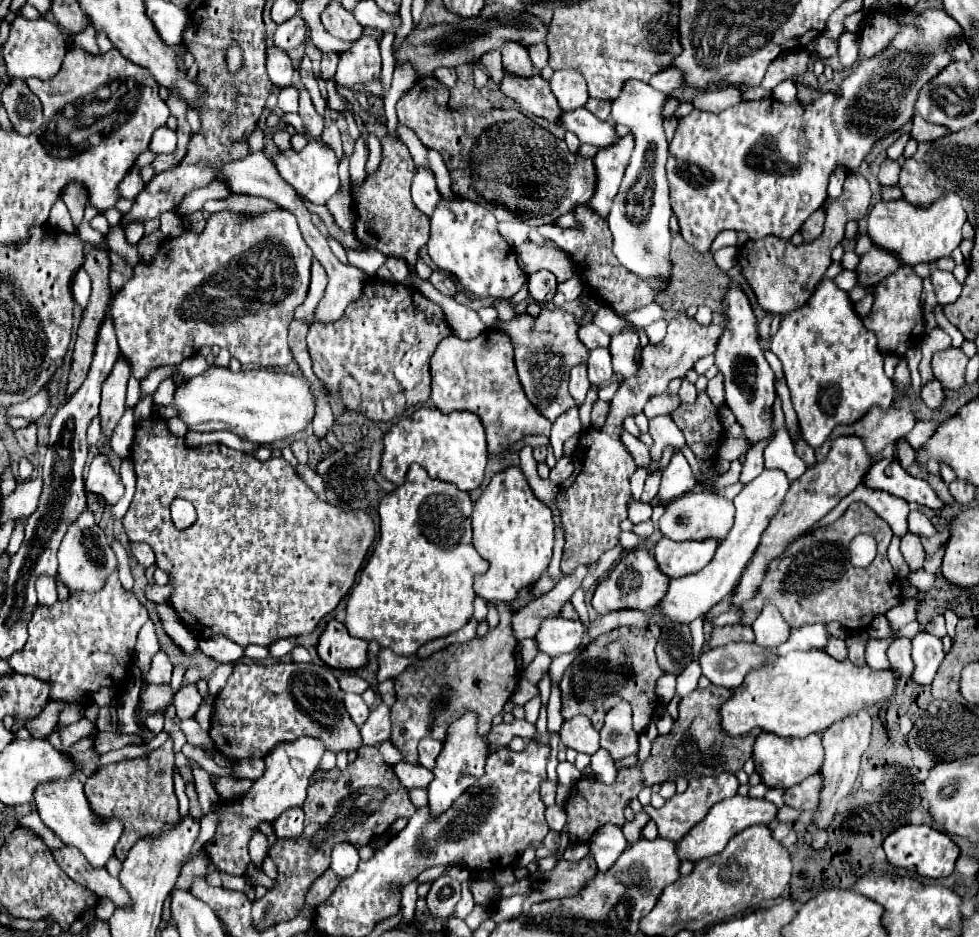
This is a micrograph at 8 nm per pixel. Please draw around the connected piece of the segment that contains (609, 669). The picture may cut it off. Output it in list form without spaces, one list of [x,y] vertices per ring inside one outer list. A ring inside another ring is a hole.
[[[620,627],[592,639],[588,647],[582,653],[578,653],[578,657],[562,677],[560,691],[562,691],[564,719],[572,719],[574,715],[586,715],[592,721],[592,725],[600,729],[604,723],[604,715],[618,701],[624,699],[624,701],[630,701],[634,711],[634,731],[642,733],[650,723],[650,717],[658,703],[656,681],[664,675],[664,671],[660,671],[656,663],[654,647],[656,647],[656,637],[650,633],[650,629],[638,629],[638,627]],[[614,637],[624,637],[628,641],[628,653],[622,663],[614,663],[606,655],[606,645]]]

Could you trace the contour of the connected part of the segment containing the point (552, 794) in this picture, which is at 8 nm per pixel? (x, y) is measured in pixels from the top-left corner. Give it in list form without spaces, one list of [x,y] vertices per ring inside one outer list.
[[[544,781],[542,783],[542,789],[540,789],[540,795],[542,795],[542,801],[550,807],[556,803],[556,785],[550,783],[550,781]]]

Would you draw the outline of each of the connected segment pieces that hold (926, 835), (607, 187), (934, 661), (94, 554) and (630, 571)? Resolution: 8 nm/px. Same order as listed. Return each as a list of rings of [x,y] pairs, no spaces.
[[[904,825],[898,827],[896,831],[892,831],[892,835],[888,835],[888,839],[884,839],[882,843],[888,863],[908,869],[908,871],[916,871],[922,877],[948,877],[954,871],[954,863],[958,859],[958,845],[946,835],[940,833],[928,825]]]
[[[628,133],[624,137],[618,137],[616,143],[612,143],[612,147],[602,147],[594,157],[598,183],[596,183],[596,193],[588,201],[588,205],[600,217],[608,217],[610,213],[612,199],[618,193],[618,187],[624,179],[624,171],[630,163],[632,147],[634,147],[634,135]]]
[[[926,631],[918,633],[912,639],[912,659],[916,665],[912,681],[918,685],[930,685],[940,663],[944,661],[944,641]]]
[[[84,511],[68,529],[68,533],[62,539],[62,545],[58,549],[58,579],[70,589],[70,591],[100,591],[104,587],[104,579],[118,571],[116,553],[110,547],[110,541],[104,533],[104,529],[94,521],[92,511]]]
[[[638,549],[622,557],[620,563],[612,569],[612,573],[598,583],[592,597],[592,607],[596,609],[598,615],[604,615],[616,609],[650,609],[656,603],[660,603],[660,599],[664,597],[664,591],[668,591],[668,581],[670,579],[660,573],[652,553],[646,549]]]

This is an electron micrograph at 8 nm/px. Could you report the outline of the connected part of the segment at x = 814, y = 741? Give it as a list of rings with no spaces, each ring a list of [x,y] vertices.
[[[762,733],[754,743],[752,757],[756,761],[758,773],[762,775],[762,783],[788,789],[788,787],[802,783],[808,775],[820,771],[824,763],[824,749],[822,749],[820,735],[808,735],[804,739],[794,739],[794,737],[778,737],[772,733]]]

